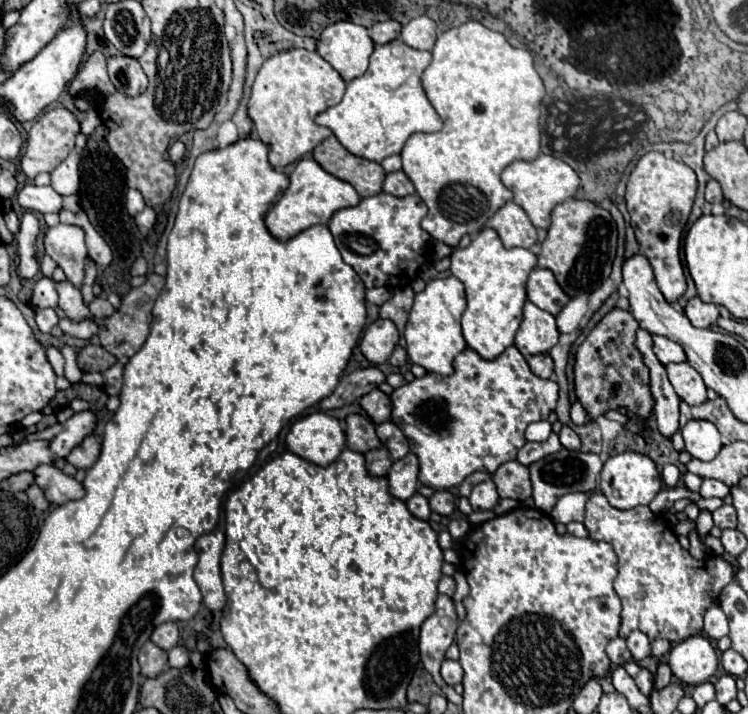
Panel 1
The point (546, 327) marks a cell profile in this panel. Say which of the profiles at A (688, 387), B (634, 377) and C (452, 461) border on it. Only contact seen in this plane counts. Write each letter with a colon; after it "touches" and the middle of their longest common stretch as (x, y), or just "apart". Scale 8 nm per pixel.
A: apart
B: apart
C: touches (520, 351)

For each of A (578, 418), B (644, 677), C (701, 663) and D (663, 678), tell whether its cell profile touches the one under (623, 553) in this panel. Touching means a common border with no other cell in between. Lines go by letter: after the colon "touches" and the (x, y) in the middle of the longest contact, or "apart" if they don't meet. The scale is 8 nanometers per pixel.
A: apart
B: apart
C: touches (688, 637)
D: apart

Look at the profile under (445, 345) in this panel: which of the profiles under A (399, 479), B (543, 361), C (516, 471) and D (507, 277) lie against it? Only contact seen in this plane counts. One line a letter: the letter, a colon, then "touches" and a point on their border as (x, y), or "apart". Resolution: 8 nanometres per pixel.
A: apart
B: apart
C: apart
D: touches (464, 309)

